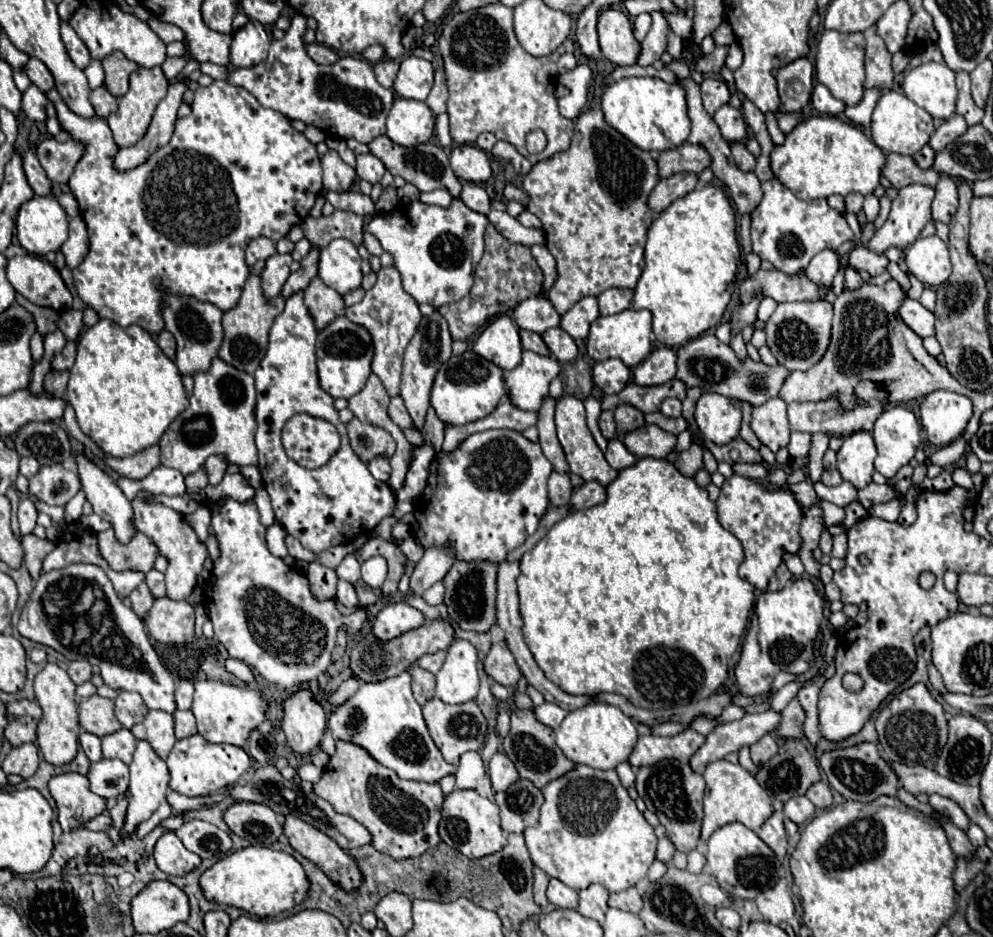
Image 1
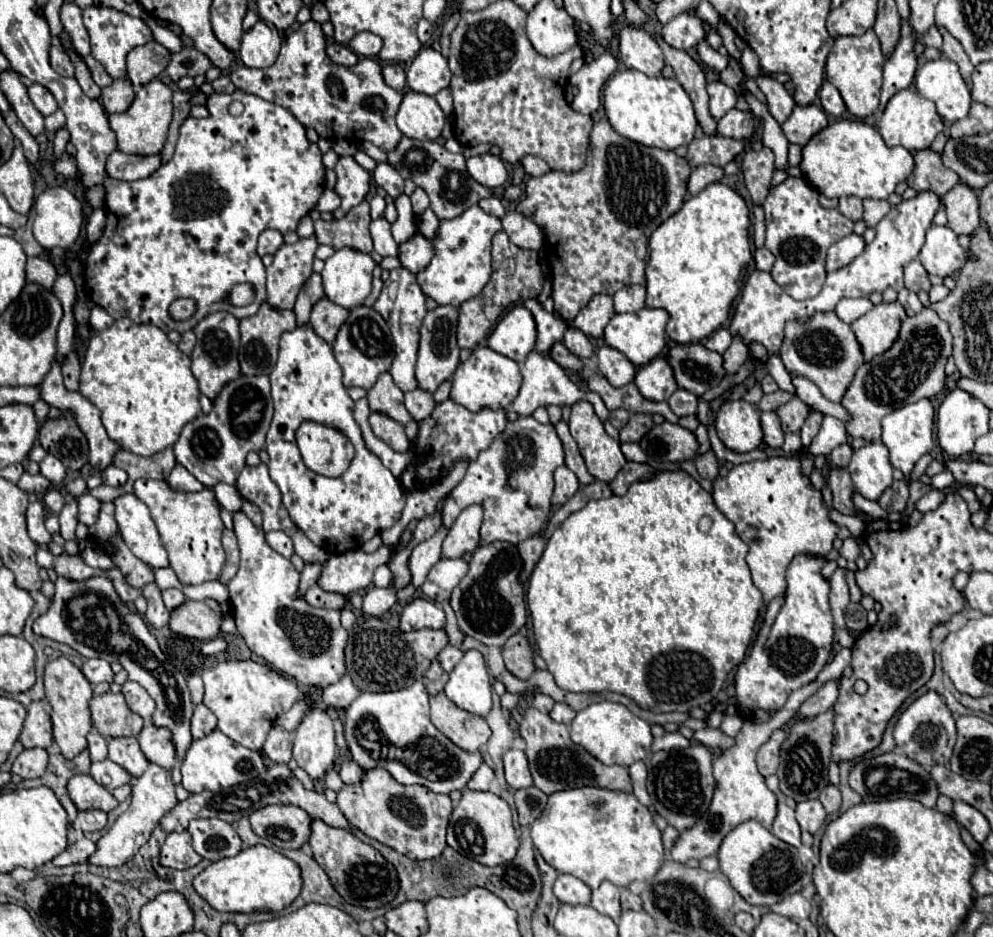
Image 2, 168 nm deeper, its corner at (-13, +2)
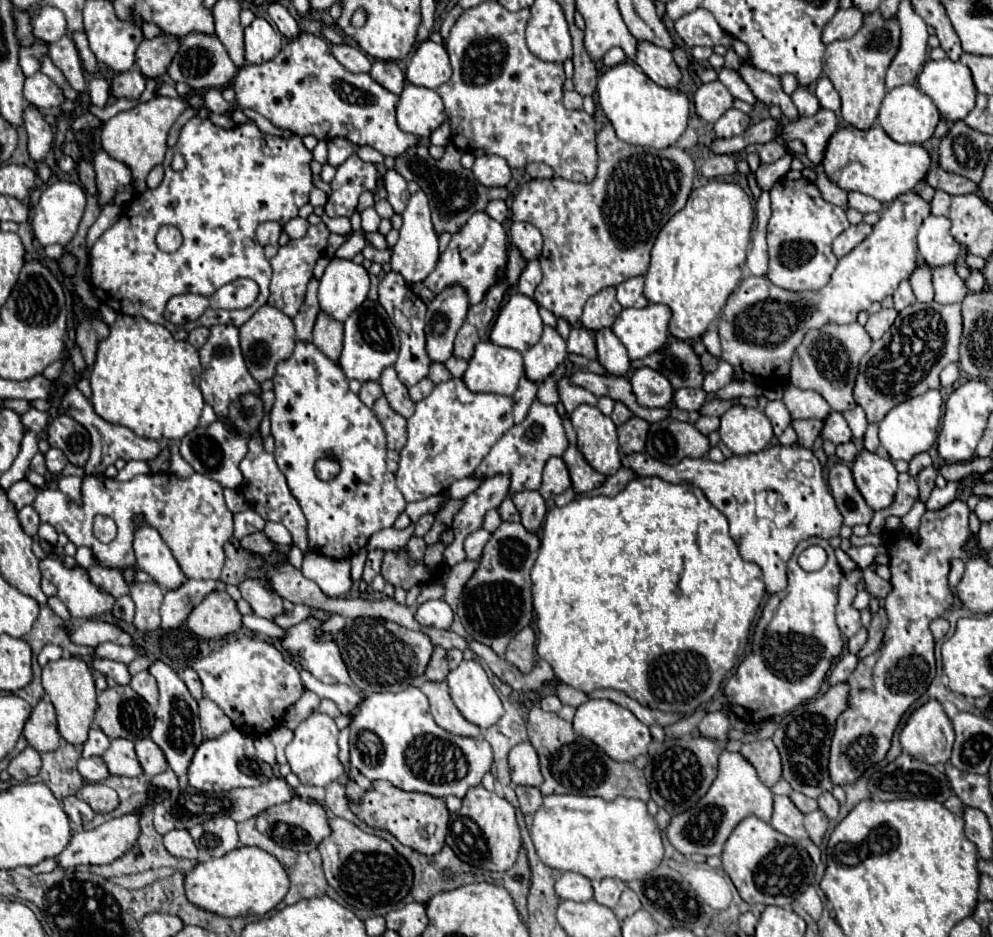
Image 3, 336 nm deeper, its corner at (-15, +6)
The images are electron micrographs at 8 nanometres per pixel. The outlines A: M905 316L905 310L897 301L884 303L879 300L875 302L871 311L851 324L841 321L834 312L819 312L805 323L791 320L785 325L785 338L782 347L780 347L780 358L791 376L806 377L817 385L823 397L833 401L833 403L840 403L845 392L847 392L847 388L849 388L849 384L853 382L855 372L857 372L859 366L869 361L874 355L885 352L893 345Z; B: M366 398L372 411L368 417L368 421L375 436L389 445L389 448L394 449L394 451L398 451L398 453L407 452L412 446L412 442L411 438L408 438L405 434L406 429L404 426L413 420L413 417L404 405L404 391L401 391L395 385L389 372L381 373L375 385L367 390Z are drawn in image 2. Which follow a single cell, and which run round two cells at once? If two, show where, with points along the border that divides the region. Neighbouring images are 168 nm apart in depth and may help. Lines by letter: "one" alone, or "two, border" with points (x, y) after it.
A: two, border (850, 324), (850, 329), (860, 345), (864, 361)
B: two, border (372, 412), (375, 410), (382, 412), (397, 420), (403, 426)

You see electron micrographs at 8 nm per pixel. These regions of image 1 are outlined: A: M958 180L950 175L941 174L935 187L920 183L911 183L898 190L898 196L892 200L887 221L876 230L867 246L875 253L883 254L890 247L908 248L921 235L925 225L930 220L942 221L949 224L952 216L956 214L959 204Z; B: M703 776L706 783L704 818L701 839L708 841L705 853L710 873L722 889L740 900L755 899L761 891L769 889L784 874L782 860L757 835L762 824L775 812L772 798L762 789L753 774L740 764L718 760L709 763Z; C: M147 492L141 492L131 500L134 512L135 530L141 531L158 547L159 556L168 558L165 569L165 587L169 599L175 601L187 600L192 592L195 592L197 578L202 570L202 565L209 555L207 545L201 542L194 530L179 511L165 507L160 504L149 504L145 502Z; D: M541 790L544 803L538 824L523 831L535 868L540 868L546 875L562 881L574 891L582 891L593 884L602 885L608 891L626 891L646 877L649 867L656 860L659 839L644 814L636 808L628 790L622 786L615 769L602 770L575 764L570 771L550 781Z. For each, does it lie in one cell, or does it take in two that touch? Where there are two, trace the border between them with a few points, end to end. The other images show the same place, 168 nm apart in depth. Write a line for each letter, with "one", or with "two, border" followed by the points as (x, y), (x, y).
A: two, border (935, 187), (935, 193), (931, 201), (930, 216), (932, 219)
B: two, border (756, 832), (741, 822), (732, 821), (720, 826), (707, 840)
C: one
D: one

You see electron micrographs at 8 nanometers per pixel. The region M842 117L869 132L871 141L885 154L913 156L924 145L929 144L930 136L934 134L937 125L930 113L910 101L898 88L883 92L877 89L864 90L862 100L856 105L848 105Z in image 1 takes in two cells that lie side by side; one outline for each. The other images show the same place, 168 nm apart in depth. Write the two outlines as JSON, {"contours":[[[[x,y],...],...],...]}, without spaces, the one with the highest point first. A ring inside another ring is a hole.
{"contours":[[[[895,88],[881,92],[881,97],[878,98],[872,113],[869,135],[871,141],[874,141],[885,154],[897,153],[897,155],[913,156],[924,145],[929,144],[930,136],[934,134],[936,125],[937,123],[930,113],[927,113],[922,107],[918,107],[900,89]]],[[[877,89],[864,90],[862,100],[856,105],[848,105],[842,117],[861,130],[870,132],[872,113],[879,97],[881,97],[881,91],[877,91]]]]}

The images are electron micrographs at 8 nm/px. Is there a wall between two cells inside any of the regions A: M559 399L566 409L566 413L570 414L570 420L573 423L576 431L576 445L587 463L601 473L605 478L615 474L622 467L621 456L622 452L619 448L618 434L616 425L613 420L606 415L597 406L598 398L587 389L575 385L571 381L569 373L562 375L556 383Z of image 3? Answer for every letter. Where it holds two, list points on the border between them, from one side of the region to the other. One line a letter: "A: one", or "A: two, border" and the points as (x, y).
A: two, border (595, 406), (586, 403), (579, 404), (569, 413)

